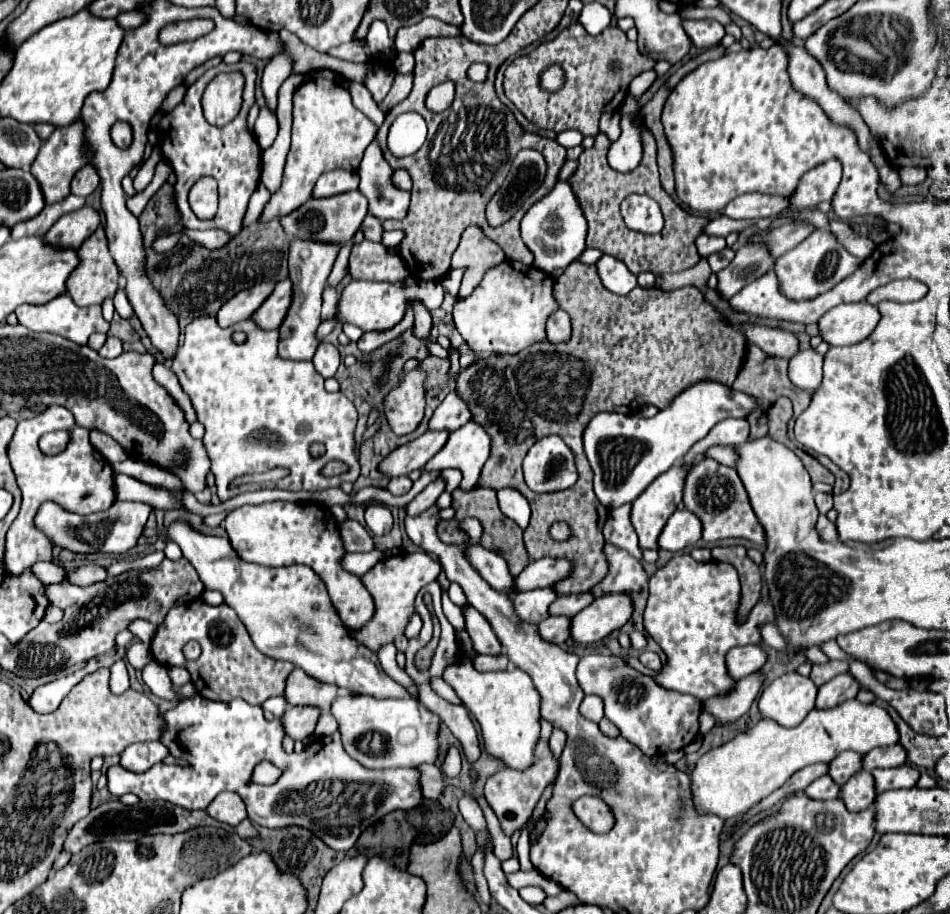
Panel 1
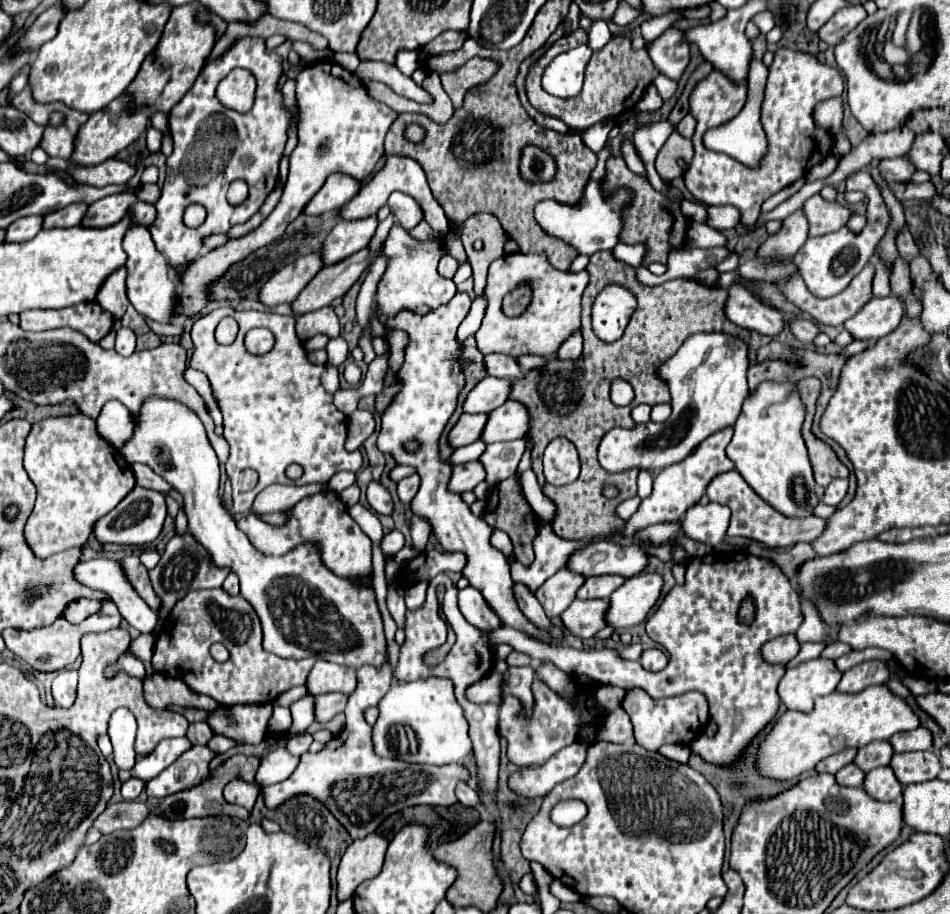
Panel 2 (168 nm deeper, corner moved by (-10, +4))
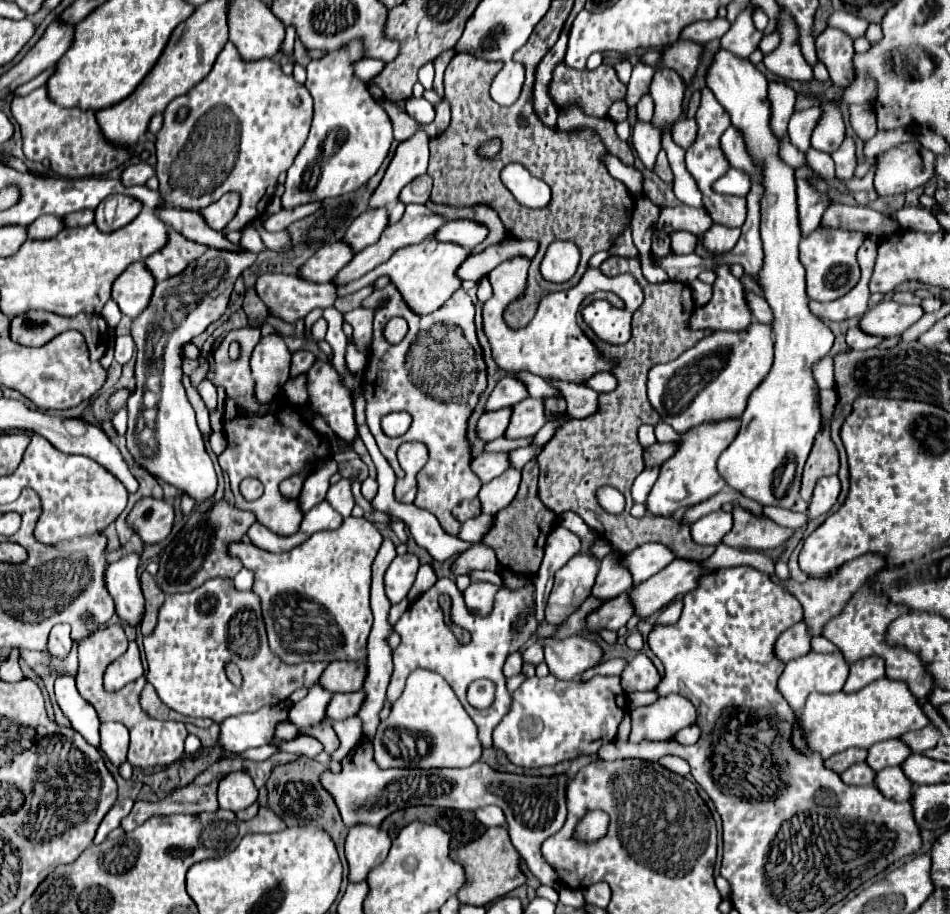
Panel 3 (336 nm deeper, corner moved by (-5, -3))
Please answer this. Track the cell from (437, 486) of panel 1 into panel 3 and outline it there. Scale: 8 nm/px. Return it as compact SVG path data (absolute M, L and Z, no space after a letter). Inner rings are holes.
M506 452L502 454L480 454L470 462L470 468L476 472L482 484L488 484L496 476L500 476L504 470L508 470L506 464Z

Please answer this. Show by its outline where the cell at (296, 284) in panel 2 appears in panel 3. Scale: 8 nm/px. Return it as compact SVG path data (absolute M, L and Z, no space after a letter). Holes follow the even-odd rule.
M334 242L330 246L322 246L304 266L300 266L298 276L308 282L326 284L352 256L354 256L354 252L344 242Z

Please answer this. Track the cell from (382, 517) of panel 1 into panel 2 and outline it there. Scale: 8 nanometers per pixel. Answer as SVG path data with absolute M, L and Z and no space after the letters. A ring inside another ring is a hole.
M379 481L369 483L369 487L367 487L367 503L375 513L381 513L381 515L391 515L393 513L391 495Z

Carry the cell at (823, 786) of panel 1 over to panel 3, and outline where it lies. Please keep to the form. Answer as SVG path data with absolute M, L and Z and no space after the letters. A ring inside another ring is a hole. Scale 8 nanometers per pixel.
M860 762L842 772L840 778L848 786L870 786L874 782L874 770L870 770L870 766L866 766L864 762Z

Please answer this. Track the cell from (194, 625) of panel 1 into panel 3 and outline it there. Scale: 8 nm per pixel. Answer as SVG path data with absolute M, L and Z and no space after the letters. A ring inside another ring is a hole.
M220 578L202 584L198 590L192 590L190 594L166 596L166 602L160 608L156 630L144 638L144 652L148 660L146 680L156 688L162 702L184 716L194 718L202 716L212 718L214 722L222 722L224 718L242 712L256 712L264 706L276 706L278 702L286 700L294 690L314 686L328 664L328 662L306 662L288 666L282 664L278 658L274 658L274 654L270 654L268 648L258 596L250 590L238 592L232 580L220 580ZM228 660L238 664L244 678L242 686L234 686L226 678L224 662Z

